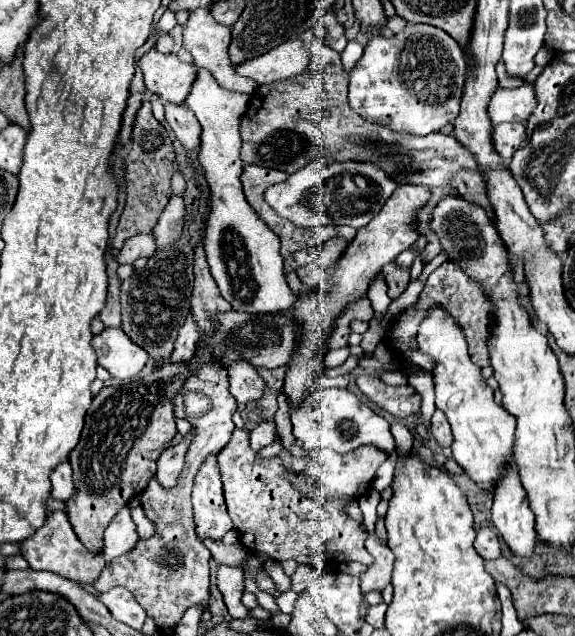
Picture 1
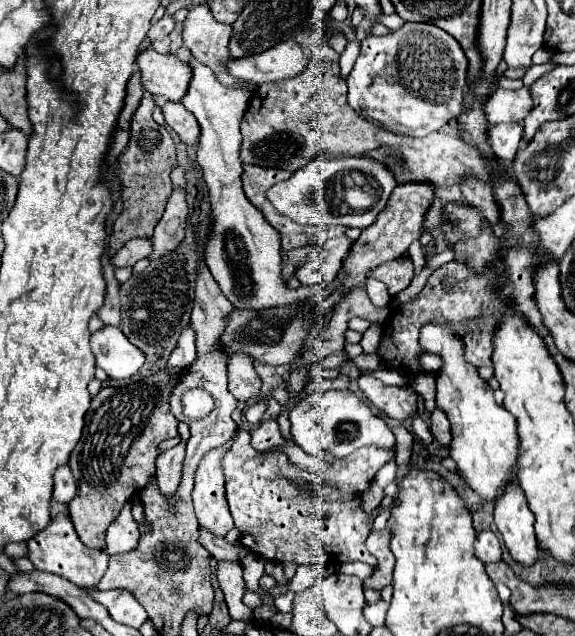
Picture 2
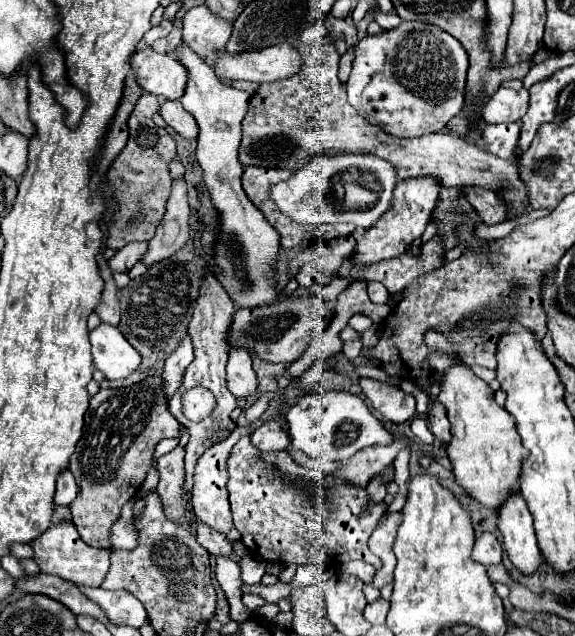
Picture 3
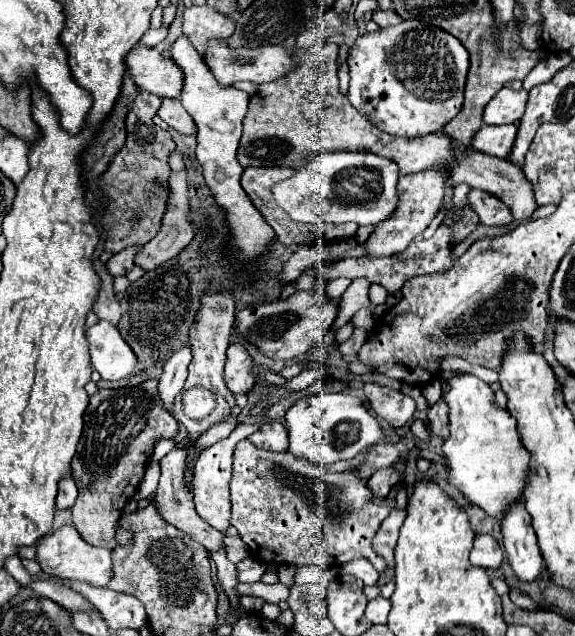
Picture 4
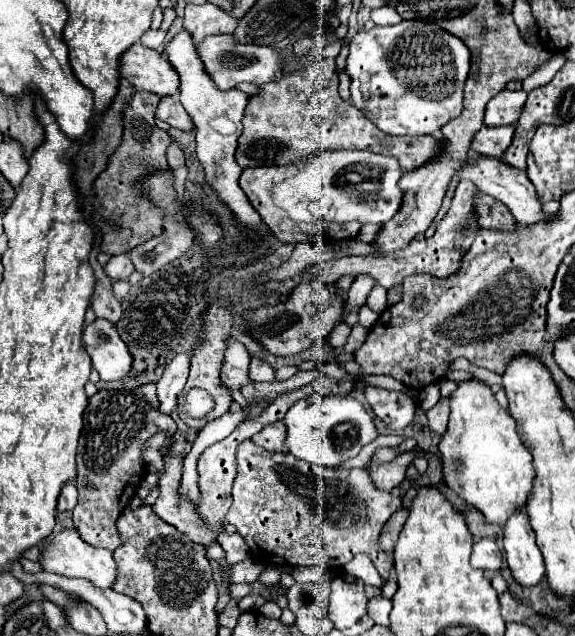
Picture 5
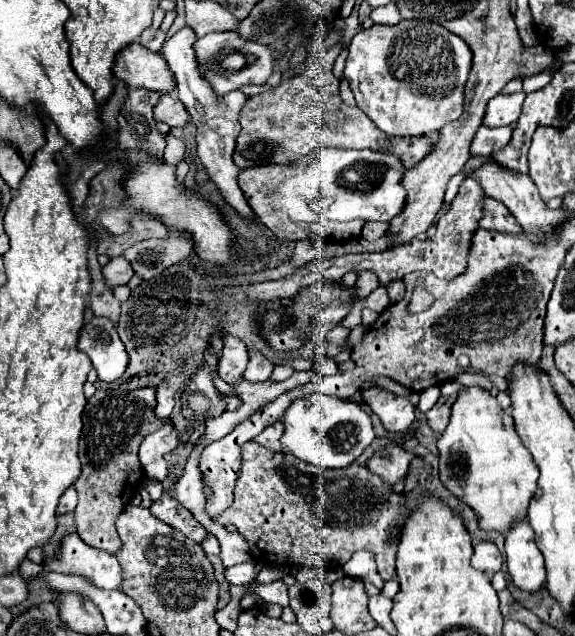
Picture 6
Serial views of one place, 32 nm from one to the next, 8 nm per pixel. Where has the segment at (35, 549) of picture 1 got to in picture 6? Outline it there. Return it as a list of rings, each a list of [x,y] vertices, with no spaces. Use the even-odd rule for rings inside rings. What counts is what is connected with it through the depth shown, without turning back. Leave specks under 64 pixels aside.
[[[76,532],[60,538],[54,556],[44,558],[44,566],[50,572],[90,578],[98,588],[104,590],[118,590],[122,580],[118,560],[110,552],[84,544]]]

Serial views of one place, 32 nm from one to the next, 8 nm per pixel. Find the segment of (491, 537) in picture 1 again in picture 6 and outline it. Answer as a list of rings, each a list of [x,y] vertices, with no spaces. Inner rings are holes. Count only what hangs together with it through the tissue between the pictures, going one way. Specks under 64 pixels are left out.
[[[478,542],[474,546],[474,556],[472,556],[472,566],[482,572],[498,572],[502,566],[502,554],[496,548],[494,542]]]

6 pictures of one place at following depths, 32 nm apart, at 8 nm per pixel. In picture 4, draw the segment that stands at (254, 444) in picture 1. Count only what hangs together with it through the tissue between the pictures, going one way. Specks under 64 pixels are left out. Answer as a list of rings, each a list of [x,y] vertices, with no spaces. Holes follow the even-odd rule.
[[[280,420],[262,424],[256,430],[256,434],[250,436],[250,442],[262,450],[274,450],[274,452],[288,450],[288,434],[286,434],[286,428]]]

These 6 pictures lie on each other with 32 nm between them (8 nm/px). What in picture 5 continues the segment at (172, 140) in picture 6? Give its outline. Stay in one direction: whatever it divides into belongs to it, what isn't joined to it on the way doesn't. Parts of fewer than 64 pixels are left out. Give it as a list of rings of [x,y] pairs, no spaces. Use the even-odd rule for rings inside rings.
[[[172,144],[172,150],[168,150],[168,164],[172,170],[180,168],[184,164],[184,152],[178,148],[178,144]]]

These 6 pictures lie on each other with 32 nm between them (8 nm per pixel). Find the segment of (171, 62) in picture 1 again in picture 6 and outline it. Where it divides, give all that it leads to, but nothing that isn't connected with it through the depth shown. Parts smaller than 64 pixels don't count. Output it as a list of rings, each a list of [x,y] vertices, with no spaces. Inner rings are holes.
[[[138,42],[130,44],[118,54],[114,76],[128,82],[130,88],[144,88],[158,94],[176,90],[176,78],[172,76],[164,56],[144,48]]]

